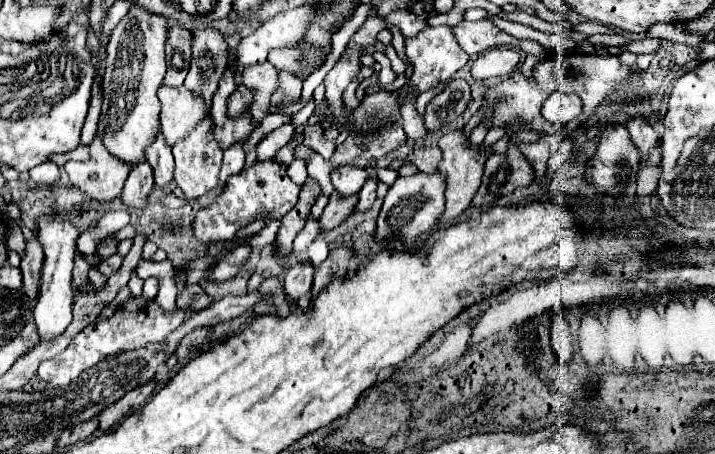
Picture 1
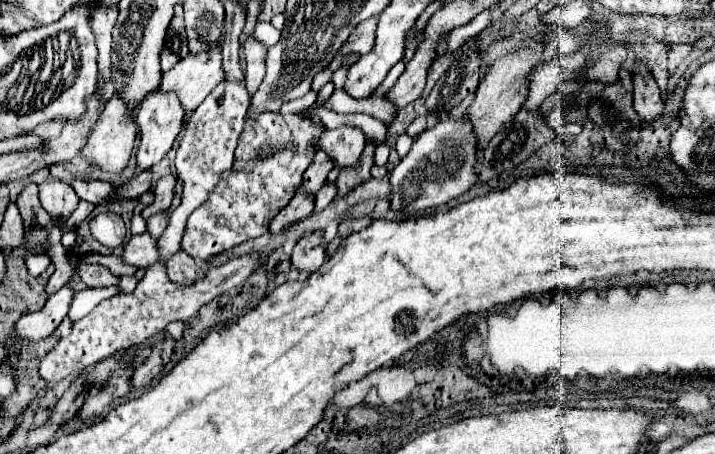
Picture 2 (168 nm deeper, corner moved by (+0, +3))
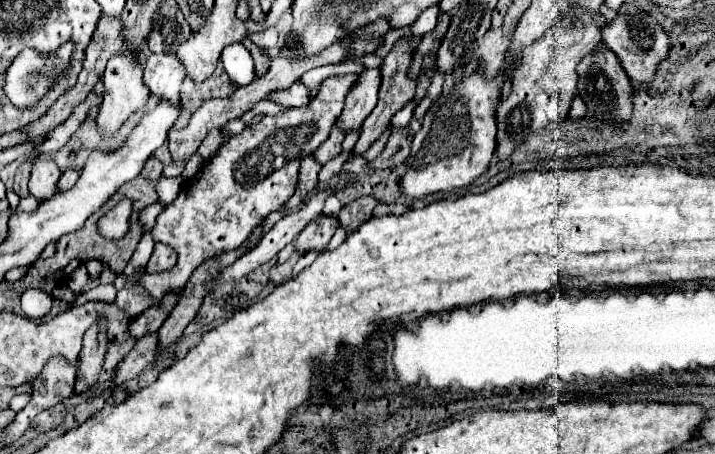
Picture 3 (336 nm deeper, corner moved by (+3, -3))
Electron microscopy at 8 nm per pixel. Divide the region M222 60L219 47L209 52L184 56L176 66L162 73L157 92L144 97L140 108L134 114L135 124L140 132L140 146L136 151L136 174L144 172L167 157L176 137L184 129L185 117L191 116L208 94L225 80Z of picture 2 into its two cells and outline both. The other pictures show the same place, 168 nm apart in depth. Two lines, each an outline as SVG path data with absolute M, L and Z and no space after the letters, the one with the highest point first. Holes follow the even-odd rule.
M221 48L184 56L177 65L162 73L158 90L176 94L185 116L191 113L225 80Z
M160 90L144 97L142 104L134 114L135 124L140 132L140 143L136 151L137 172L139 174L162 161L172 149L178 134L183 131L186 116L176 94L164 94Z

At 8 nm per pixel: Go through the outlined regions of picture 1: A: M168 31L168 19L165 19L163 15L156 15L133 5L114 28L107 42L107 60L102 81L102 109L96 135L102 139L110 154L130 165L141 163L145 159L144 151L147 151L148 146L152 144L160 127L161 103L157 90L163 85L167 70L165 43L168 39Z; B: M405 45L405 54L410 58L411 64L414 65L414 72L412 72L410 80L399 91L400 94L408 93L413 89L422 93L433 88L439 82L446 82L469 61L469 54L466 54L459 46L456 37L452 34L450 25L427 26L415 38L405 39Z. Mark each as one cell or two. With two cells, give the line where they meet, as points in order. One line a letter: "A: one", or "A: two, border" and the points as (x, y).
A: one
B: one

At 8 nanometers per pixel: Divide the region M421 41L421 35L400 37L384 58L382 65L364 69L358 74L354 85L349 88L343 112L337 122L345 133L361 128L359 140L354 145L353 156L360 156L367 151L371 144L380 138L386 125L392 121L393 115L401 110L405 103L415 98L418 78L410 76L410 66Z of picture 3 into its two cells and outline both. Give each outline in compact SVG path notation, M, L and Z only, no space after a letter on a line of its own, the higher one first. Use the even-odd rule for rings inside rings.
M411 35L409 37L400 37L388 55L384 58L381 69L381 86L378 91L377 105L371 111L361 127L361 135L354 145L353 156L360 156L367 151L371 144L380 138L385 131L386 125L392 121L393 115L401 110L405 103L410 102L416 96L416 88L418 78L410 76L410 66L413 62L415 52L419 48L422 41L421 35Z
M366 68L358 74L356 81L345 96L345 105L338 117L340 129L345 133L361 128L365 118L377 105L378 91L381 86L381 69Z

